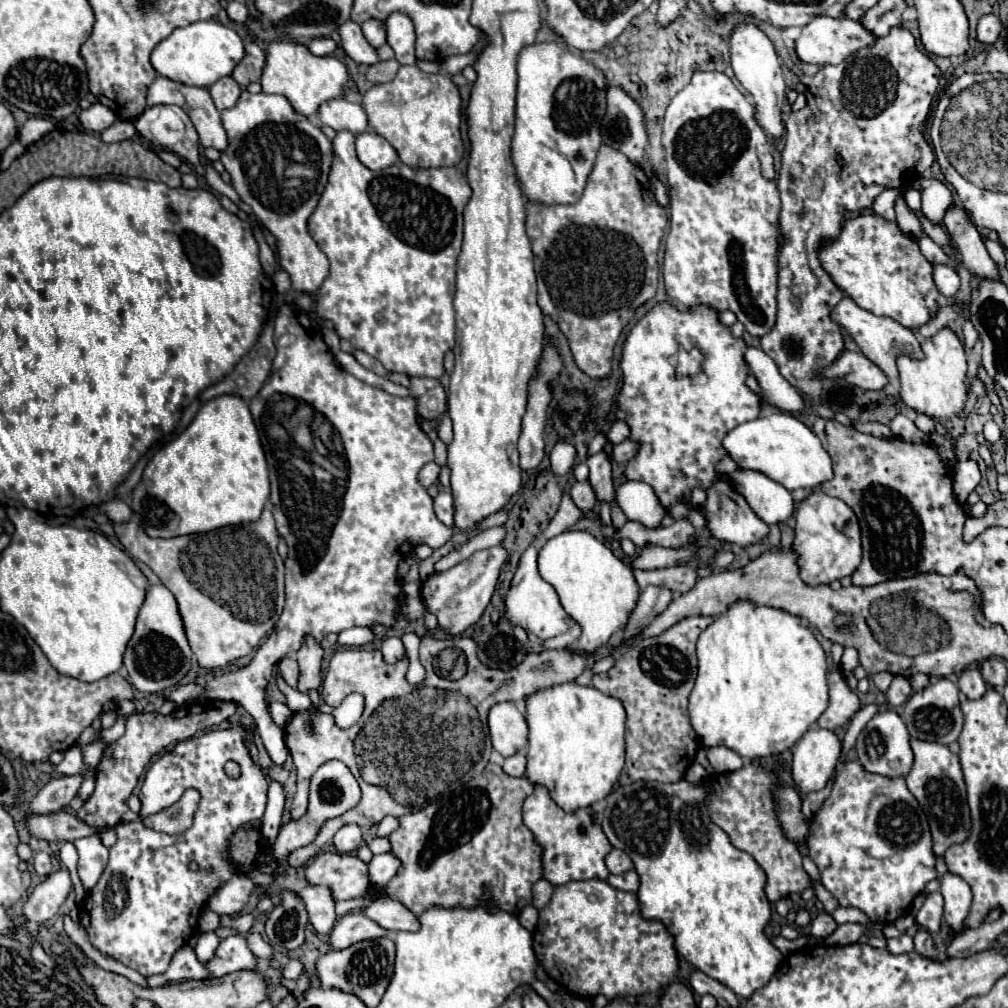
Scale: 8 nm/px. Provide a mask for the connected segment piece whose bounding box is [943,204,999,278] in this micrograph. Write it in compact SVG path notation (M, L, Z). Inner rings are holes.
M951 204L951 208L945 212L943 224L945 224L951 240L959 248L959 252L963 256L963 264L969 272L973 272L979 278L999 278L997 266L991 260L991 256L987 254L975 224L969 220L967 212L961 206Z

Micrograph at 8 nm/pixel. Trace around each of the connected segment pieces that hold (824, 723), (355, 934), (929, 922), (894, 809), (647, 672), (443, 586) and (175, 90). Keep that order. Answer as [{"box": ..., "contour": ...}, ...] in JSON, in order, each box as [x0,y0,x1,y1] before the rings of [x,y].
[{"box":[817,666,861,730],"contour":[[[833,666],[833,670],[827,676],[829,682],[829,708],[821,714],[817,724],[827,730],[839,730],[843,728],[853,714],[861,708],[859,696],[847,686],[847,680],[839,666]]]},{"box":[331,912,389,950],"contour":[[[353,912],[353,914],[341,916],[335,922],[331,932],[331,946],[341,950],[341,948],[349,948],[351,944],[381,938],[387,934],[389,932],[385,928],[381,928],[377,922],[367,918],[363,912]]]},{"box":[915,892,943,934],"contour":[[[933,892],[929,894],[929,898],[925,900],[925,904],[921,906],[919,914],[915,916],[917,924],[921,924],[925,930],[929,930],[931,934],[937,934],[941,930],[941,920],[943,920],[943,898],[941,892]]]},{"box":[807,760,937,922],"contour":[[[857,760],[841,766],[831,796],[823,802],[809,826],[807,846],[809,858],[819,868],[821,884],[839,900],[839,904],[859,908],[877,922],[895,922],[911,908],[913,898],[937,878],[929,824],[919,802],[907,790],[905,778],[889,780],[879,774],[869,774]]]},{"box":[593,616,713,786],"contour":[[[693,616],[677,622],[653,638],[641,638],[633,648],[617,656],[609,672],[595,674],[593,686],[607,696],[621,700],[627,712],[625,768],[619,786],[639,780],[677,782],[695,760],[699,738],[689,726],[687,700],[697,676],[695,644],[699,634],[713,622],[711,616]]]},{"box":[421,546,507,636],"contour":[[[493,546],[493,548],[487,548],[487,550],[479,550],[479,552],[471,554],[467,560],[455,564],[453,568],[445,570],[445,572],[431,574],[423,582],[421,600],[423,600],[425,608],[433,616],[437,616],[439,628],[445,634],[459,636],[483,616],[483,612],[485,612],[485,608],[491,600],[491,594],[495,590],[499,570],[501,570],[505,558],[507,558],[507,552],[505,552],[503,546]]]},{"box":[147,76,227,152],"contour":[[[157,76],[153,80],[153,84],[149,86],[147,90],[147,106],[155,106],[155,104],[175,104],[179,108],[183,108],[197,134],[199,134],[199,142],[203,148],[215,148],[219,152],[225,150],[227,146],[227,134],[223,130],[223,124],[221,124],[221,118],[219,118],[219,110],[215,108],[211,96],[209,96],[209,90],[207,88],[199,88],[199,86],[187,86],[187,84],[181,84],[181,82],[175,82],[175,80],[169,80],[169,78],[163,78],[163,76]]]}]

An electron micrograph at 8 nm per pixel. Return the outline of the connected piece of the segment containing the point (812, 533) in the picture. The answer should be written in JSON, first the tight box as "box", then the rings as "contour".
{"box":[791,490,861,586],"contour":[[[815,490],[799,504],[793,530],[795,536],[791,548],[797,554],[799,576],[807,586],[831,584],[833,580],[851,576],[861,564],[861,528],[855,512],[843,500]]]}

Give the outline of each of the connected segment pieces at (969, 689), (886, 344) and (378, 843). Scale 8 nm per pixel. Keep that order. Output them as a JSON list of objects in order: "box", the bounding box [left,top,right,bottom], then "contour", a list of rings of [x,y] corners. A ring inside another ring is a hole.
[{"box":[957,668,987,700],"contour":[[[967,668],[961,676],[959,676],[959,682],[957,682],[957,688],[969,698],[969,700],[979,700],[987,686],[985,686],[985,680],[979,672],[979,668]]]},{"box":[833,296,923,380],"contour":[[[843,296],[843,300],[835,306],[833,310],[833,320],[845,328],[851,338],[857,342],[857,346],[861,348],[861,352],[875,362],[889,380],[899,378],[899,370],[897,370],[897,358],[899,356],[909,356],[909,358],[923,358],[923,350],[921,350],[921,342],[915,338],[915,334],[907,328],[903,328],[899,322],[885,318],[885,316],[875,316],[869,310],[863,310],[861,306],[857,306],[849,296]]]},{"box":[369,836,391,854],"contour":[[[375,836],[371,842],[369,842],[369,848],[373,854],[383,854],[383,852],[389,852],[391,850],[391,842],[389,838],[379,838]]]}]

